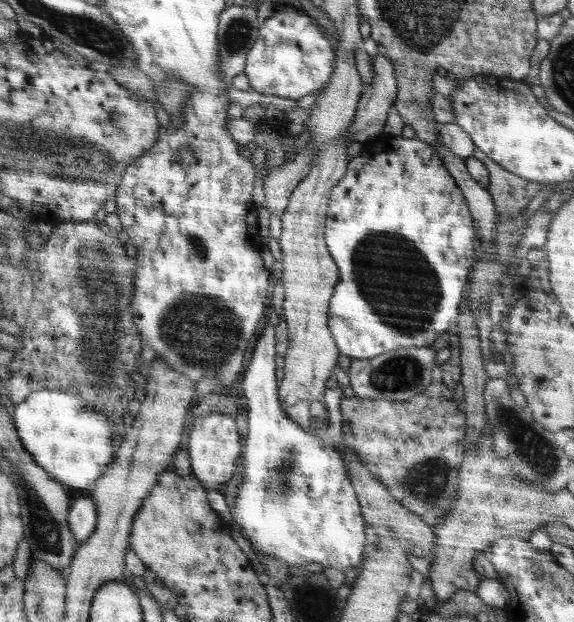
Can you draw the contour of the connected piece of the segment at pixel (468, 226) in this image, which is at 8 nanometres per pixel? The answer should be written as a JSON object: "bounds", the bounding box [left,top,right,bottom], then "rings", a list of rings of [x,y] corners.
{"bounds":[325,137,476,360],"rings":[[[404,137],[408,139],[406,149],[390,151],[390,153],[374,153],[374,155],[360,155],[350,161],[349,172],[342,176],[342,185],[334,189],[334,201],[330,201],[330,233],[326,233],[325,244],[330,245],[330,253],[334,253],[334,261],[340,268],[340,281],[334,287],[334,293],[329,303],[328,325],[331,336],[335,338],[338,349],[350,357],[358,360],[372,360],[373,357],[383,353],[392,352],[400,348],[421,348],[430,346],[444,331],[455,323],[458,315],[458,307],[462,303],[462,291],[467,286],[470,269],[476,263],[474,261],[474,223],[465,193],[458,187],[456,179],[449,173],[448,167],[438,157],[438,148],[430,145],[430,142],[418,138]]]}

